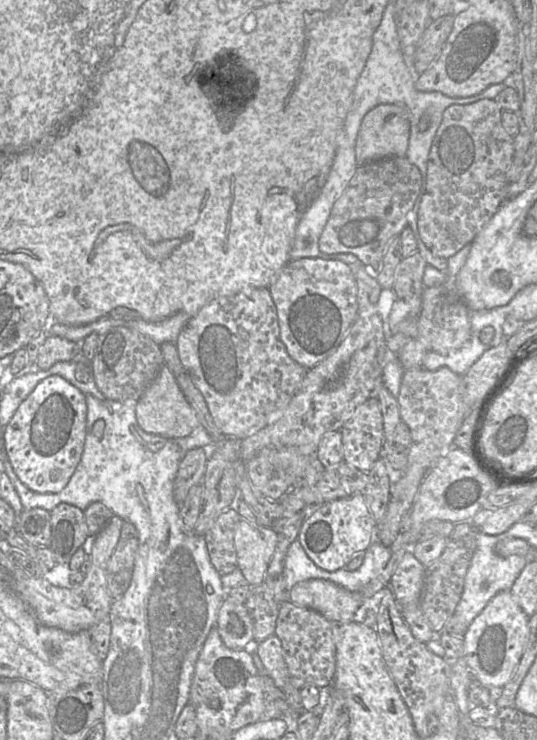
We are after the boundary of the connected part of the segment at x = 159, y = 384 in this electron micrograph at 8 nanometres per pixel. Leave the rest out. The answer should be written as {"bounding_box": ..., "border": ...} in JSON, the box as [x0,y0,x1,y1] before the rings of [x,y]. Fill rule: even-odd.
{"bounding_box":[136,365,200,440],"border":[[[166,365],[161,368],[138,399],[136,403],[136,420],[139,427],[146,433],[175,440],[189,436],[200,425],[194,410],[184,397],[176,377]]]}

